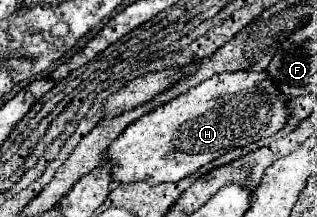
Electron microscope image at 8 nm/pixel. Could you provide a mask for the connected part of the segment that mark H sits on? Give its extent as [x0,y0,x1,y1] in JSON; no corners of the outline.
[105,71,287,185]

